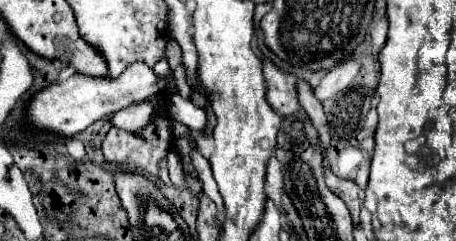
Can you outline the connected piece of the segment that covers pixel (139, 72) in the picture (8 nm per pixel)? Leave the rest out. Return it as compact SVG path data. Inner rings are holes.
M132 63L126 67L126 71L118 77L92 77L92 75L82 75L76 73L70 79L50 85L44 91L36 93L34 99L30 101L28 107L28 123L38 127L38 129L46 129L46 131L54 131L66 137L72 137L80 131L84 131L88 125L92 125L98 119L110 117L116 111L132 105L132 103L142 103L158 93L168 91L170 79L160 79L154 69L150 69L146 63Z

